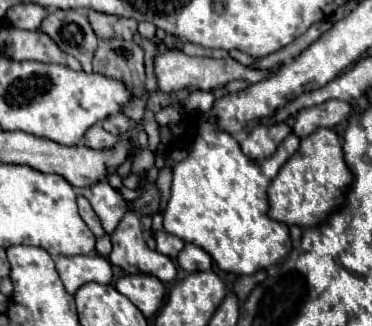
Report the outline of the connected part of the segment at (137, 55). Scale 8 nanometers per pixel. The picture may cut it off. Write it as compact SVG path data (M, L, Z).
M101 39L93 55L93 71L121 79L131 89L133 97L139 97L145 85L143 57L143 47L133 39Z

